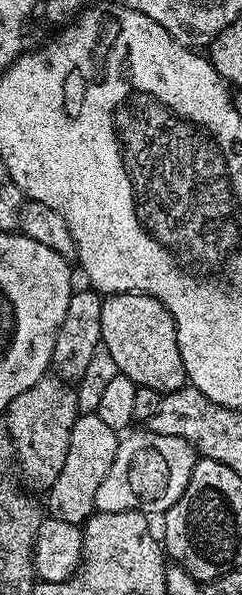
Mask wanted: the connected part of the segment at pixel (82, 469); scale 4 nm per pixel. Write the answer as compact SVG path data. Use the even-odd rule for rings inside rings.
M79 415L78 421L72 426L72 438L68 442L68 458L64 458L64 470L60 470L60 478L56 478L56 482L48 490L48 497L50 496L48 512L53 519L72 522L79 526L86 523L86 519L95 511L96 489L99 488L100 482L104 482L108 470L112 470L119 439L119 433L114 432L112 426L107 426L98 415Z

